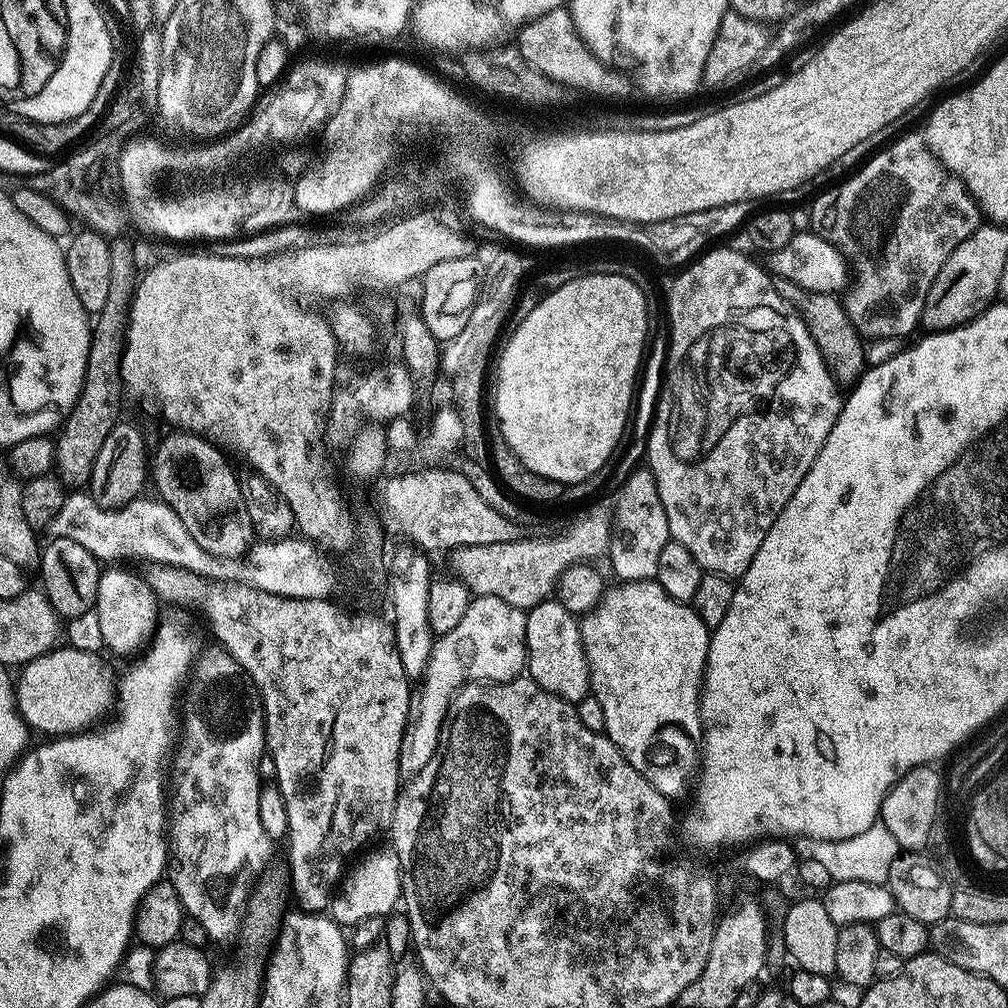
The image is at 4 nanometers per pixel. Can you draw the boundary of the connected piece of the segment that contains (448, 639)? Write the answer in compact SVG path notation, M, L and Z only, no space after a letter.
M473 596L458 626L435 637L414 711L402 734L402 750L398 754L401 781L411 781L434 758L448 707L459 688L469 682L512 680L525 671L527 662L525 609L510 606L502 598Z

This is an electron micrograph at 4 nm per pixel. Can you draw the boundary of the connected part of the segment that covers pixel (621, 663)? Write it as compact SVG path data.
M655 580L640 581L637 584L620 582L615 586L617 588L609 587L601 598L600 604L580 620L584 653L588 655L588 672L592 675L590 692L591 695L598 698L598 703L602 705L602 711L606 717L604 735L614 742L614 746L618 746L618 750L624 755L626 762L630 762L630 766L634 766L634 770L638 770L638 774L642 774L642 778L646 778L646 782L650 782L650 786L654 786L654 790L658 790L663 796L675 798L675 796L683 794L688 779L695 772L697 775L702 764L702 689L704 667L708 661L710 629L704 625L702 618L698 618L694 609L683 600L670 598L670 594L666 594L666 590L662 590L662 586Z

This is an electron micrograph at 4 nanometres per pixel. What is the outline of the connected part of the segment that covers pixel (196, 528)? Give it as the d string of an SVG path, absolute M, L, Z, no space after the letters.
M174 430L168 435L153 451L150 476L152 484L156 486L155 492L159 499L171 506L171 509L182 519L186 530L193 535L204 550L210 553L225 555L224 546L246 546L251 545L253 534L253 521L245 508L244 495L241 493L240 480L235 476L225 456L217 449L213 441L206 439L199 433L192 433L187 430Z

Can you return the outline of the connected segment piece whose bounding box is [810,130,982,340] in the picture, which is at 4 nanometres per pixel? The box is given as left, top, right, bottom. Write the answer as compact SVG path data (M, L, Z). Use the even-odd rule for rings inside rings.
M909 131L907 134L900 134L895 137L887 146L872 152L870 156L859 167L855 169L847 178L841 179L834 187L828 186L819 193L820 196L810 204L812 214L811 231L821 236L826 242L830 242L835 248L850 261L851 267L854 269L854 283L851 285L850 291L843 297L844 308L848 312L848 317L853 326L861 337L868 340L888 339L895 336L908 338L915 328L921 327L920 315L924 309L926 302L926 294L930 290L930 286L934 282L934 278L938 278L938 270L946 262L946 258L950 258L950 254L954 254L954 250L962 242L966 242L966 238L970 238L970 234L974 234L974 230L979 228L982 223L982 213L979 204L972 199L972 195L968 193L968 188L960 181L954 173L949 172L940 159L928 149L928 143L924 141L923 135L919 131Z

